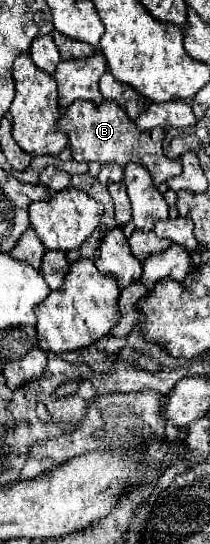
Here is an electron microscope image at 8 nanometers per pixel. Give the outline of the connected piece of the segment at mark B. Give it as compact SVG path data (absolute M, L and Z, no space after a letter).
M77 100L67 110L63 110L59 128L69 134L69 146L73 150L75 162L99 162L99 164L117 162L121 166L129 162L139 162L149 168L153 182L157 186L181 172L181 160L169 160L163 154L161 144L165 138L165 130L161 128L153 128L147 132L139 130L117 102L103 100L101 104L93 104L91 100Z

